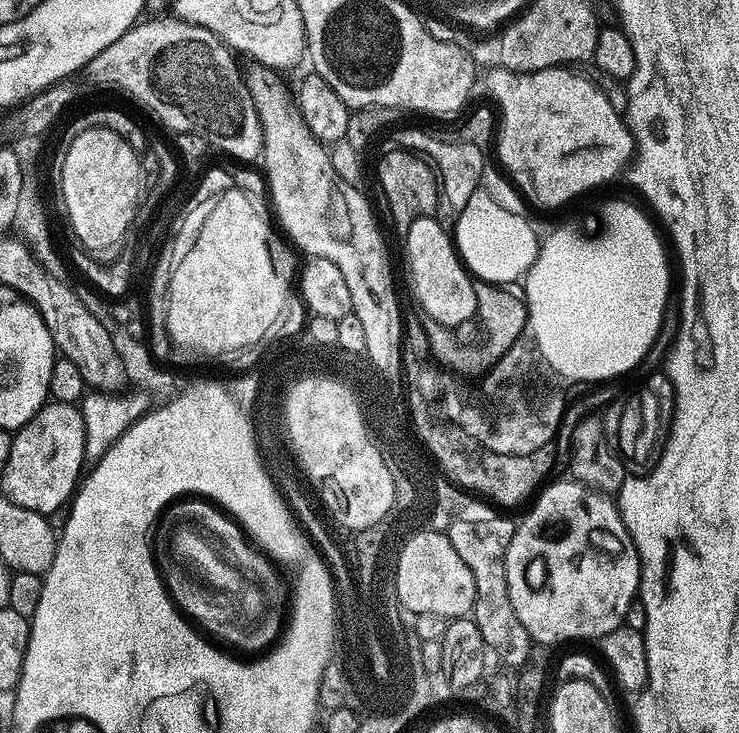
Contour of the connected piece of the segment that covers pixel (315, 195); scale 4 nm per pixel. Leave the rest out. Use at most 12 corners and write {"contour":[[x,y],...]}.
{"contour":[[249,63],[268,192],[305,257],[390,260],[281,73]]}

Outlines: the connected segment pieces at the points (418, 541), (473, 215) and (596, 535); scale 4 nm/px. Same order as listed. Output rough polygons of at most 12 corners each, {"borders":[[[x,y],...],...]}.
{"borders":[[[443,531],[400,563],[401,609],[445,622],[471,613],[474,574]],[[480,189],[452,236],[469,273],[508,286],[539,252],[525,215]],[[540,489],[504,563],[537,645],[624,624],[640,559],[611,499]]]}

